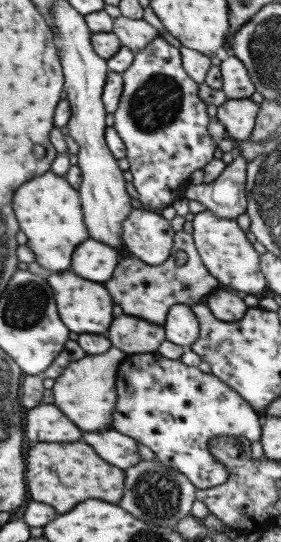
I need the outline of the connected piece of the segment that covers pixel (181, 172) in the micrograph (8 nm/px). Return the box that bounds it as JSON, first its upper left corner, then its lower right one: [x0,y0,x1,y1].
[114,36,217,208]

